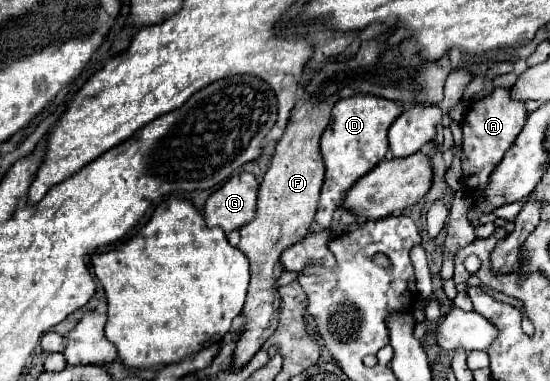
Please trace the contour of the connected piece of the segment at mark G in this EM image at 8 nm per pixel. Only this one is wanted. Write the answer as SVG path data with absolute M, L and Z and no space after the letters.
M236 174L206 200L204 220L210 228L218 226L226 234L238 230L256 216L256 198L258 182L254 174Z

